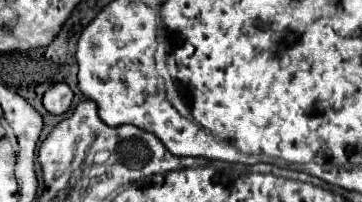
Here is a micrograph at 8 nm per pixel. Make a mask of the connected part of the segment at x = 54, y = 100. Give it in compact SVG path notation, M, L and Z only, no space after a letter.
M58 82L58 84L54 84L54 86L50 86L46 90L42 102L44 102L44 106L46 106L48 112L52 112L52 114L64 114L70 108L70 104L72 104L72 90L70 90L68 84Z

